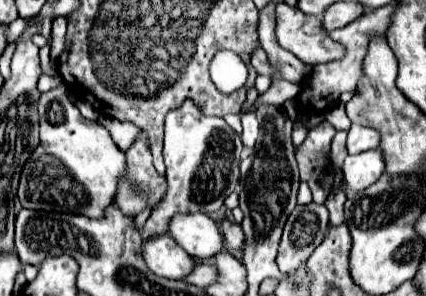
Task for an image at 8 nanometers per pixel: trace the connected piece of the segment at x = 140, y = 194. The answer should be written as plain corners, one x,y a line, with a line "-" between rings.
141,131
137,135
137,139
133,141
133,145
125,151
125,159
127,159
127,171
119,177
119,185
117,185
117,193
115,193
113,203
123,211
123,215
135,217
141,211
155,209
161,203
161,199
167,193
167,179
165,179
165,175
159,175
153,167
151,149
149,149
145,131

